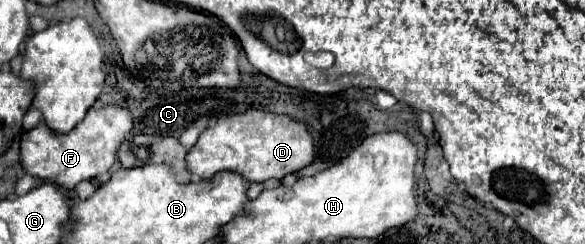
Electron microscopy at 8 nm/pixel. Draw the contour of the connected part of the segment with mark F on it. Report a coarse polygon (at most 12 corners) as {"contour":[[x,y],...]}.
{"contour":[[103,106],[69,132],[21,136],[25,174],[75,188],[105,174],[133,128]]}

